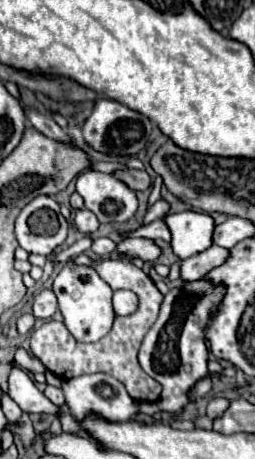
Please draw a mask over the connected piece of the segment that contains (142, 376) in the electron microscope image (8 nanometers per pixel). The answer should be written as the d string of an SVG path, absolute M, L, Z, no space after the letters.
M95 259L91 265L99 277L103 281L107 281L107 285L111 285L111 289L129 289L139 297L139 307L137 311L127 317L117 317L113 323L113 329L99 339L97 343L79 343L75 341L75 337L69 333L69 329L61 323L61 321L45 321L39 329L33 331L31 335L31 353L55 375L59 375L61 379L73 379L85 373L109 373L115 379L123 381L123 385L127 387L129 395L139 401L139 403L151 403L157 401L161 395L161 385L157 381L153 381L139 365L137 361L137 351L141 347L141 341L145 337L145 333L149 331L149 327L155 323L157 315L159 315L159 305L163 301L163 295L157 291L155 283L133 263L125 261L125 259Z

